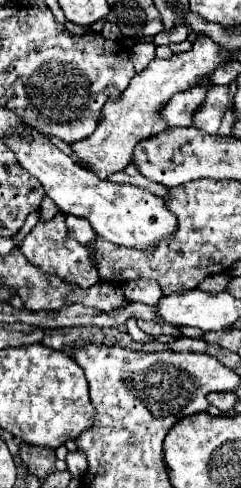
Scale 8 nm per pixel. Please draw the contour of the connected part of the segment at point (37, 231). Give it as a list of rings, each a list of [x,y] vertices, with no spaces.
[[[63,212],[55,214],[49,222],[37,222],[37,226],[25,236],[25,240],[21,244],[21,252],[25,254],[29,264],[37,266],[39,270],[43,270],[47,274],[55,274],[69,284],[89,288],[89,286],[93,286],[101,280],[99,272],[97,272],[97,266],[95,266],[95,260],[93,260],[93,250],[67,236],[67,226],[65,226],[65,214]]]

